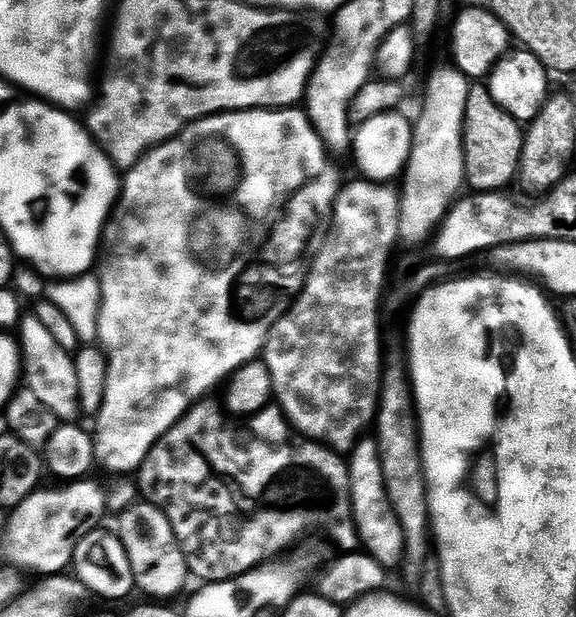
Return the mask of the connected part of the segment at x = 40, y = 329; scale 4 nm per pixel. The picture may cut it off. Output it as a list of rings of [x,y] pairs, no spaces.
[[[34,313],[25,314],[19,320],[18,333],[20,333],[20,337],[18,336],[20,358],[25,376],[28,375],[27,388],[30,388],[38,400],[55,414],[59,422],[73,422],[76,419],[74,417],[78,417],[80,413],[79,386],[73,356],[60,347]]]

